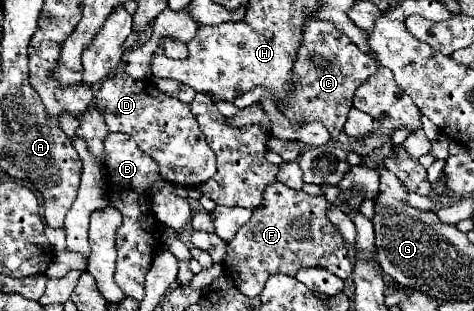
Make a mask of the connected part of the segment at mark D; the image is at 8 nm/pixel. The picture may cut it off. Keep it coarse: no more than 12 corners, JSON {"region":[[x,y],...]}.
{"region":[[124,71],[96,91],[128,133],[168,183],[194,189],[216,155],[190,105]]}

